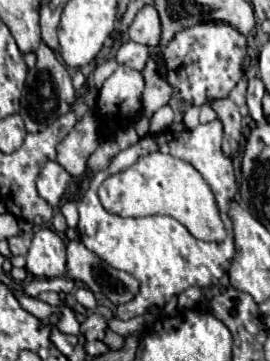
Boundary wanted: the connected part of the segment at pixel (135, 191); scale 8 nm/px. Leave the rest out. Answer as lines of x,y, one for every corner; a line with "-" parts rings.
150,153
140,157
130,169
108,177
98,197
104,209
122,217
144,217
144,215
170,215
178,219
196,239
202,241
224,241
226,229
220,219
220,211
204,177
186,161
172,155

